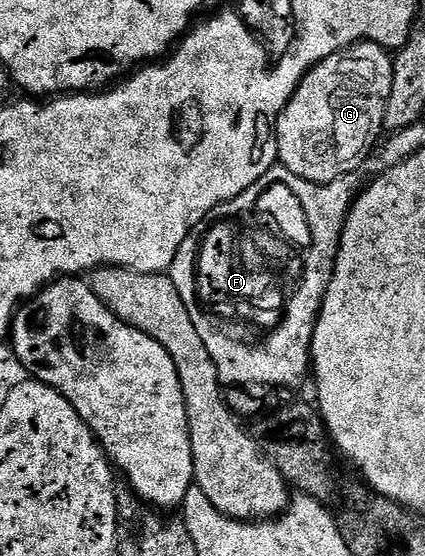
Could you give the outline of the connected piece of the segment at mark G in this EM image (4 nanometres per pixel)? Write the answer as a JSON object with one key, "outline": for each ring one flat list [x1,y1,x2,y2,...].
{"outline":[[361,41,316,64,302,78,292,100,278,118,278,162,309,182,323,184,363,169,384,134,384,108,392,92,394,60,391,51,375,42]]}

